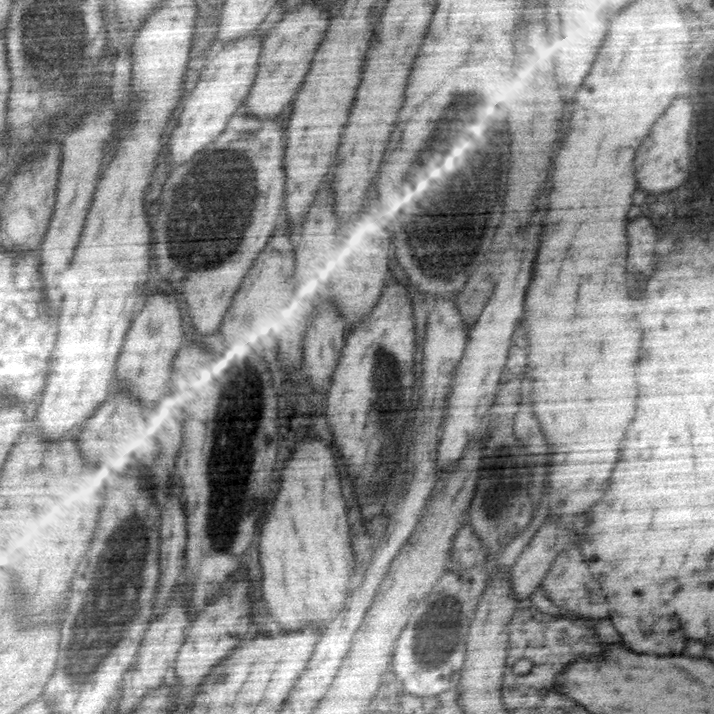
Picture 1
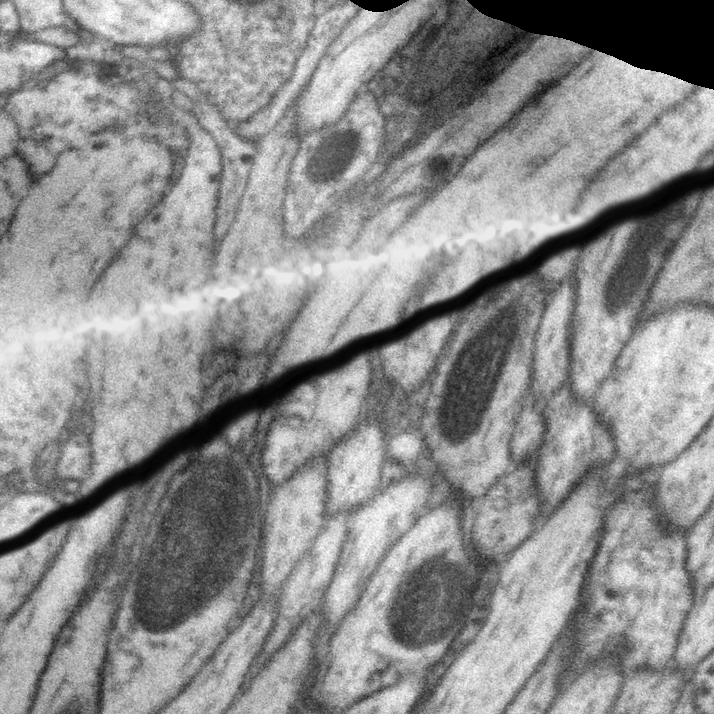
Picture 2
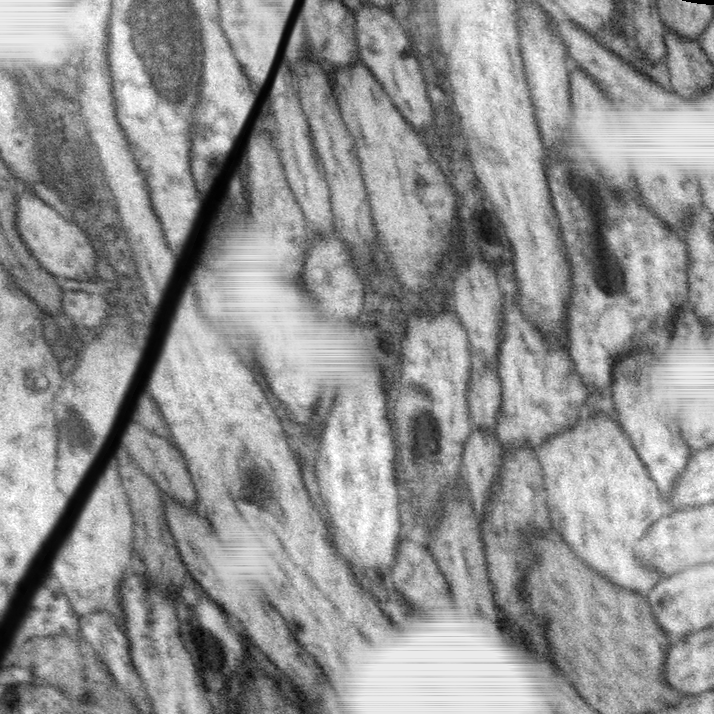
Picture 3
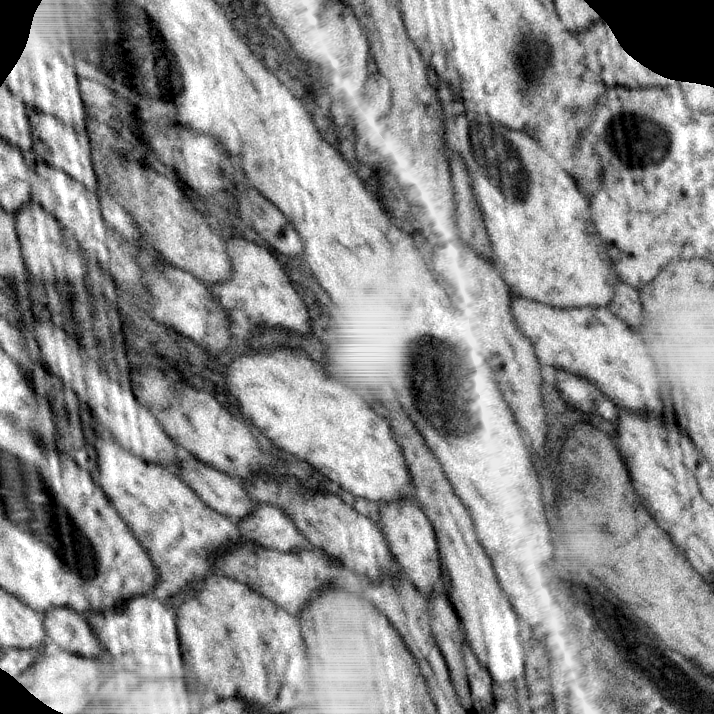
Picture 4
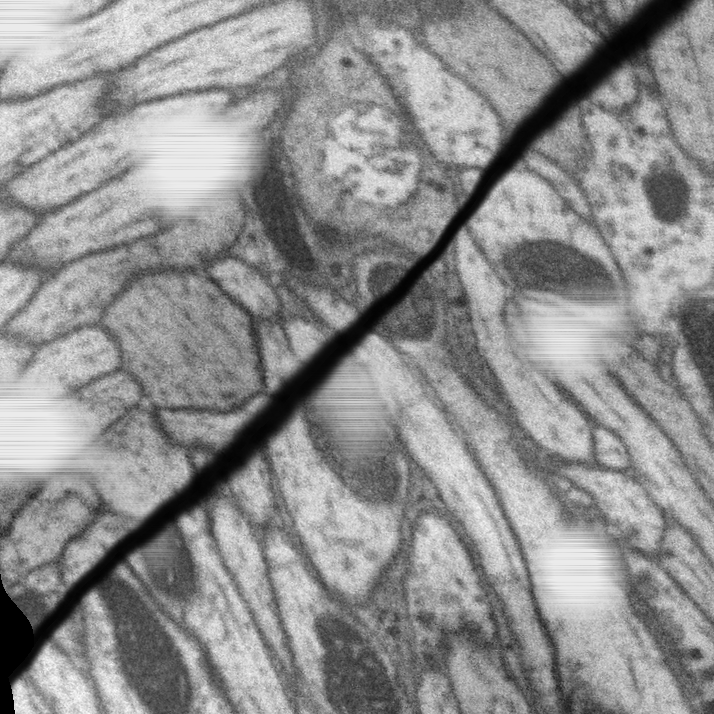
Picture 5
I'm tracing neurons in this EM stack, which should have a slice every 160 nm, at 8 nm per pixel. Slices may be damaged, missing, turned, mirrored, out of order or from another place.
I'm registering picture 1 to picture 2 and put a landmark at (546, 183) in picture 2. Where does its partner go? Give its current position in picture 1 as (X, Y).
(244, 659)

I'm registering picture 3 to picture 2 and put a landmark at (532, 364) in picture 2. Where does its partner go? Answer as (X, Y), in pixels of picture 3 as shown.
(479, 501)

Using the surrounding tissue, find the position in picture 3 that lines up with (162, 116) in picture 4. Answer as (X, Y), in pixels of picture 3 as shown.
(210, 117)

